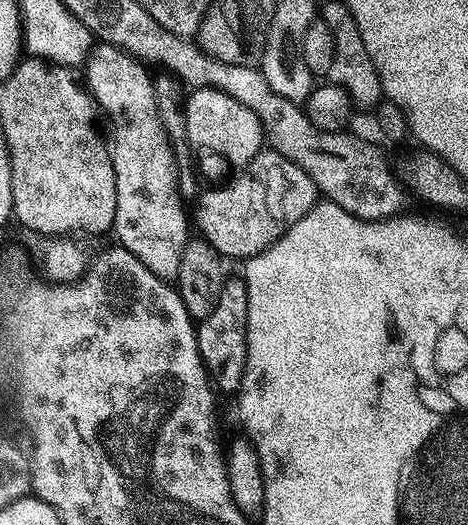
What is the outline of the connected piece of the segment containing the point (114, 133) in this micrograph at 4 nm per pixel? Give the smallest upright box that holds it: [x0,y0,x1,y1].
[85,45,189,281]

